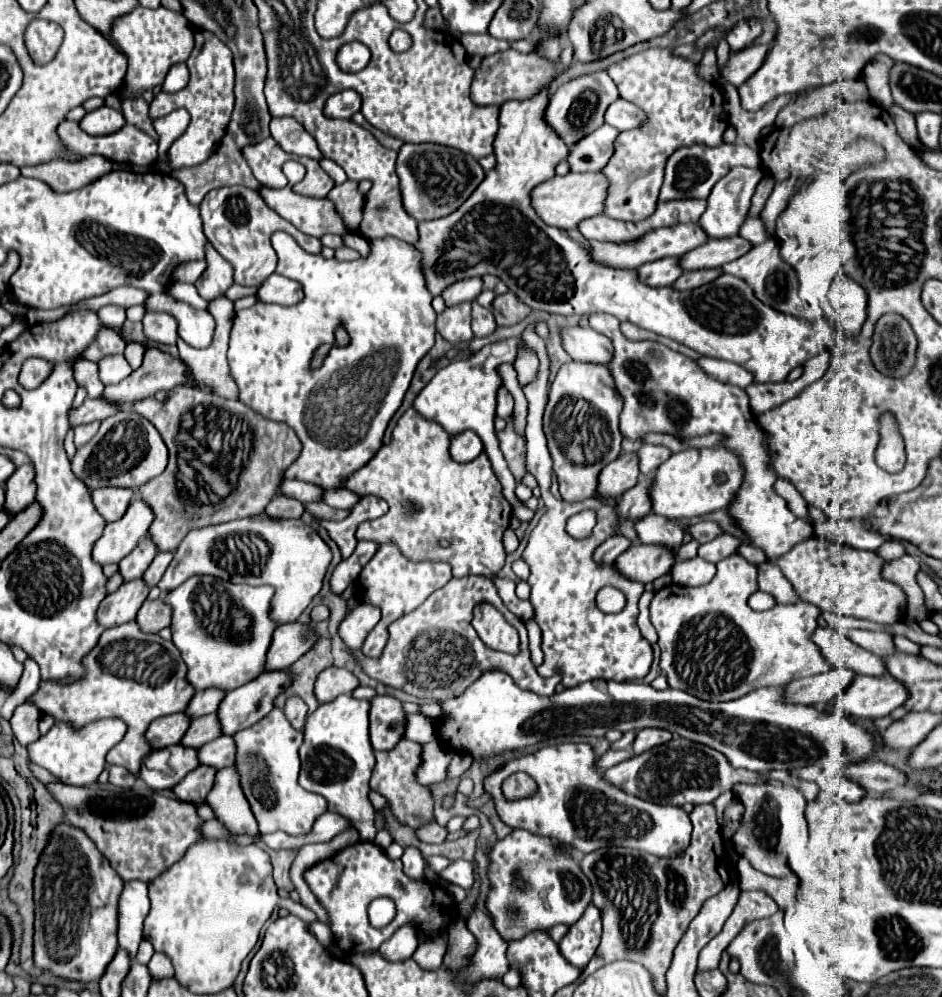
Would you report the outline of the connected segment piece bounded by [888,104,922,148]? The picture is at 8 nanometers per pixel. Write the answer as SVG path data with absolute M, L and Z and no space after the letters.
M892 106L892 108L888 108L888 112L890 112L890 116L894 118L894 122L896 122L896 128L898 134L900 134L900 138L908 144L908 146L912 146L912 148L918 148L918 146L922 146L922 142L918 140L918 134L916 134L916 121L915 115L900 108L900 106Z

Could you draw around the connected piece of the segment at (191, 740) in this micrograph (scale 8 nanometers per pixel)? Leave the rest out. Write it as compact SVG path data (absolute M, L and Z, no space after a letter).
M208 714L192 720L192 726L182 738L182 744L190 748L200 748L219 736L222 736L222 726L218 724L218 714Z

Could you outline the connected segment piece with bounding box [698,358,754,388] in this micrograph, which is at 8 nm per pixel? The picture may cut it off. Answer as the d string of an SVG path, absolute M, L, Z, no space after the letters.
M700 358L698 364L702 366L704 372L708 370L710 376L714 374L714 378L718 378L722 382L730 382L738 388L746 388L754 382L752 372L748 372L746 368L742 368L734 362L724 362L724 360L716 360L716 358Z

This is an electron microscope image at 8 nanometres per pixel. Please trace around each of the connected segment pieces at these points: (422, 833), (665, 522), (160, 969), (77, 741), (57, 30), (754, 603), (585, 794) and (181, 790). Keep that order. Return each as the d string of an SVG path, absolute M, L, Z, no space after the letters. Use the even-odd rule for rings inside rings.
M430 822L430 824L424 824L422 828L416 828L416 838L426 844L440 844L446 838L446 828L438 826L436 822Z
M650 514L642 520L634 522L634 530L638 532L638 540L642 544L662 544L672 550L678 550L682 544L682 528L676 520Z
M154 954L152 960L148 962L148 970L150 970L150 976L154 980L164 980L164 978L170 978L174 976L174 968L172 968L172 962L168 960L166 954Z
M104 718L92 724L86 724L82 728L74 728L68 722L56 722L48 734L40 736L34 744L28 746L30 760L34 764L44 766L54 776L58 776L64 784L74 786L86 786L98 780L102 770L106 768L106 754L110 748L114 748L126 734L126 724L118 718Z
M32 20L26 30L26 46L34 62L46 64L50 58L54 58L62 44L62 36L64 32L58 24L46 20Z
M758 590L754 596L750 596L748 604L750 604L752 610L770 610L772 606L776 606L776 600L768 592L760 592Z
M568 742L568 744L546 746L546 748L536 750L534 754L514 758L510 762L506 762L504 766L500 766L490 776L486 776L484 778L484 792L492 796L496 812L506 826L522 828L522 830L528 830L536 836L552 838L552 840L556 840L564 846L570 846L570 848L574 848L582 854L594 852L594 850L604 848L604 846L636 848L636 850L642 850L642 852L648 852L648 854L654 854L654 856L660 856L660 858L666 858L666 856L670 858L670 856L682 854L688 848L690 834L692 834L692 824L690 824L688 814L678 806L660 806L660 804L646 802L638 796L630 796L628 792L622 792L622 788L604 780L604 772L598 770L596 762L598 762L598 756L596 756L594 748L590 744L584 744L584 742L580 742L580 744ZM518 770L524 770L528 776L532 776L536 780L538 792L530 798L510 802L502 796L500 786L510 774L514 774Z
M200 764L196 770L184 776L178 786L174 786L176 796L184 802L196 802L196 804L204 802L206 794L214 786L214 774L216 774L216 768Z

